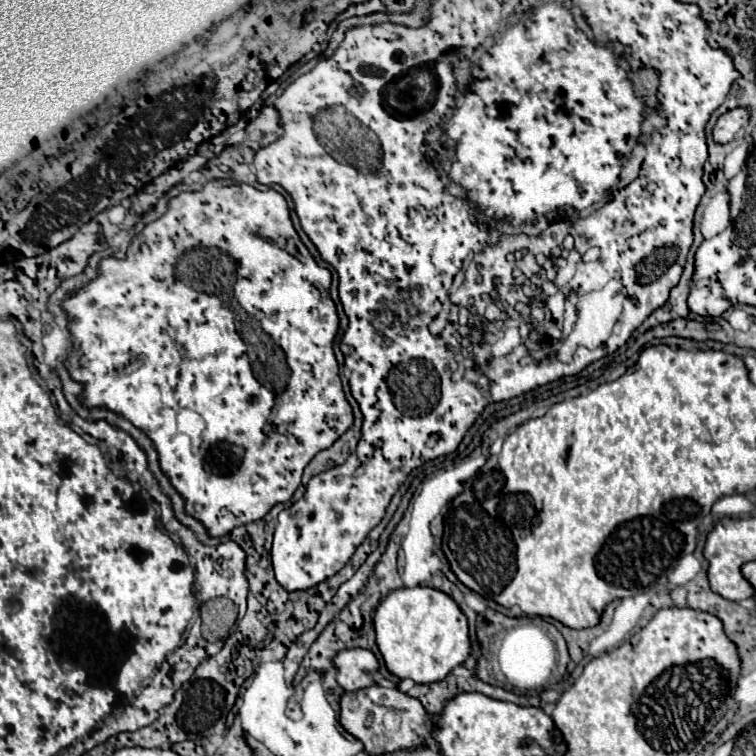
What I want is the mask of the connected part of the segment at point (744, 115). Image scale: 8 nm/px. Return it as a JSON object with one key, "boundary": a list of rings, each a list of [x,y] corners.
{"boundary":[[[731,109],[729,113],[721,115],[715,129],[713,139],[717,143],[729,143],[743,127],[749,123],[749,109]]]}

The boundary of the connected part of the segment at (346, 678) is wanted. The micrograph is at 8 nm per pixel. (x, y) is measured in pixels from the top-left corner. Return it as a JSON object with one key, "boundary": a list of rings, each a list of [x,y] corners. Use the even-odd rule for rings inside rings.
{"boundary":[[[343,649],[333,657],[337,669],[337,683],[345,691],[357,691],[373,685],[373,671],[377,671],[377,657],[369,649]]]}

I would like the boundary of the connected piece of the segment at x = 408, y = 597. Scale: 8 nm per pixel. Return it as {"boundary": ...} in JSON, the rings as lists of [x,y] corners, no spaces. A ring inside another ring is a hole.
{"boundary":[[[431,587],[391,591],[375,609],[373,625],[385,667],[399,679],[413,679],[415,683],[441,681],[471,653],[467,617],[447,593]]]}

